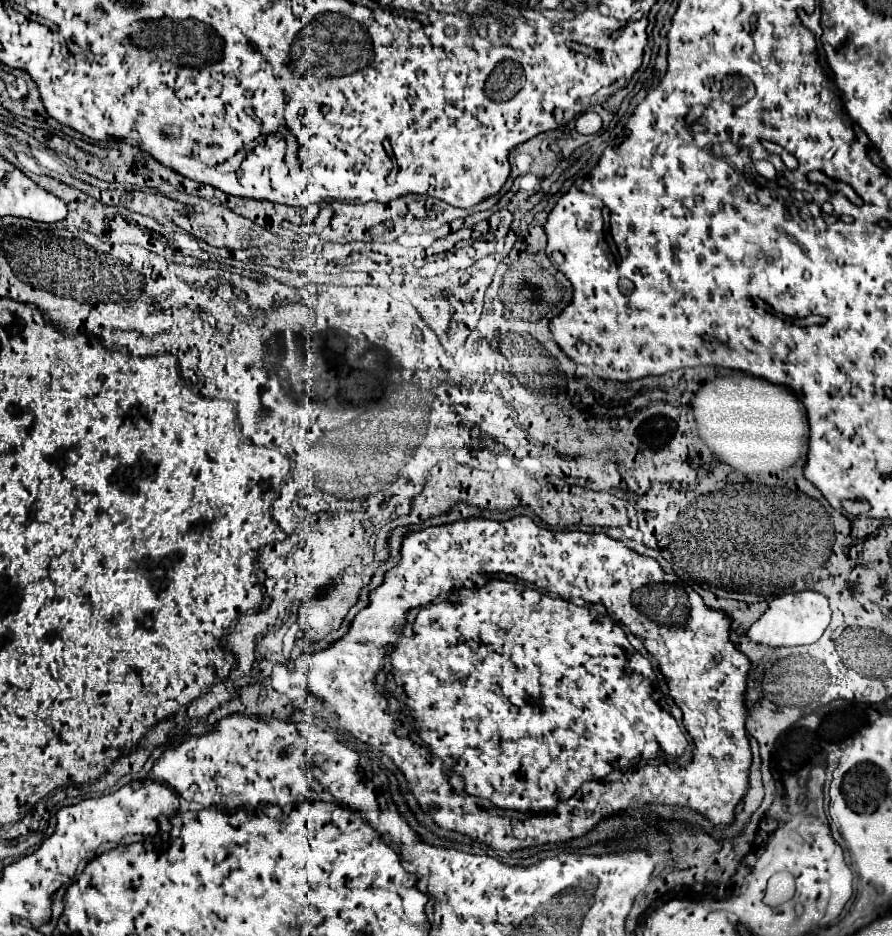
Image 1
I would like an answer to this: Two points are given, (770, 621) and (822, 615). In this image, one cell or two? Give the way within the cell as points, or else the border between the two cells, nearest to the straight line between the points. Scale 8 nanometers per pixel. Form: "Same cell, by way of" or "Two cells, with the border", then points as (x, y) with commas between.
Same cell, by way of (796, 625)

